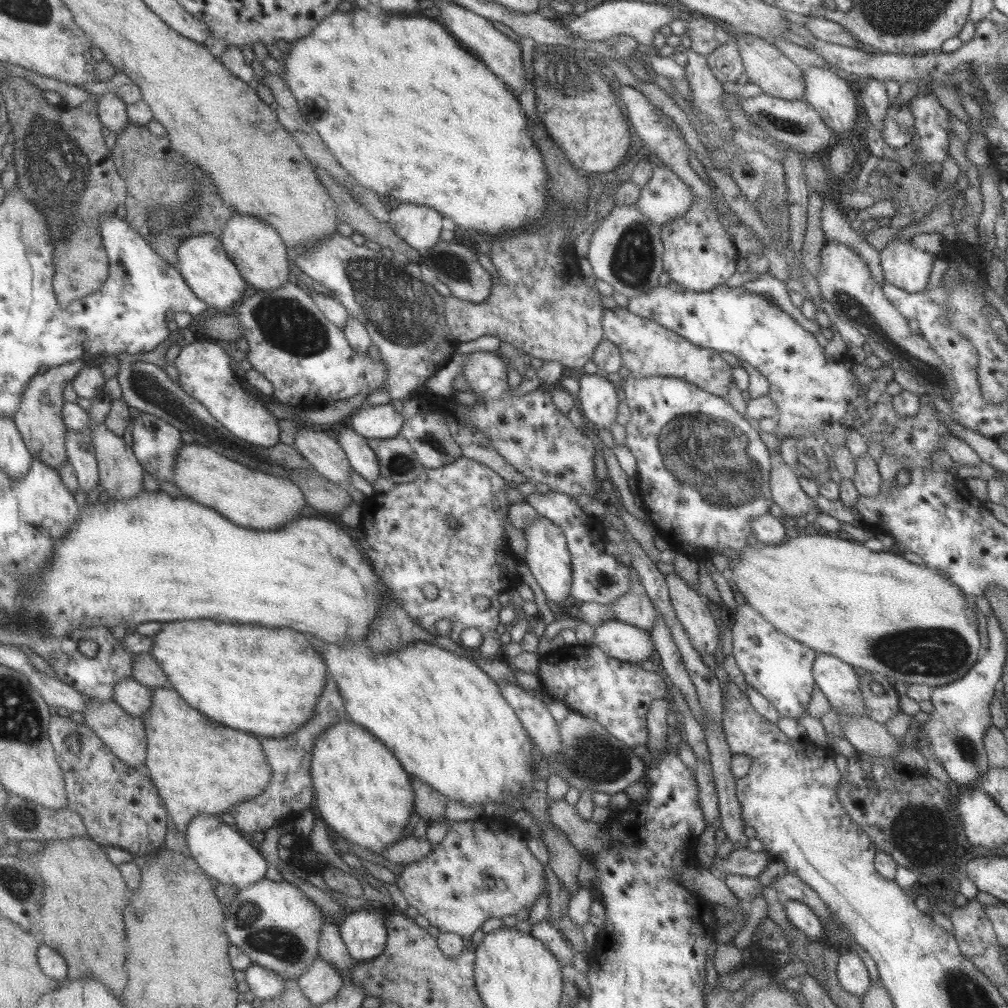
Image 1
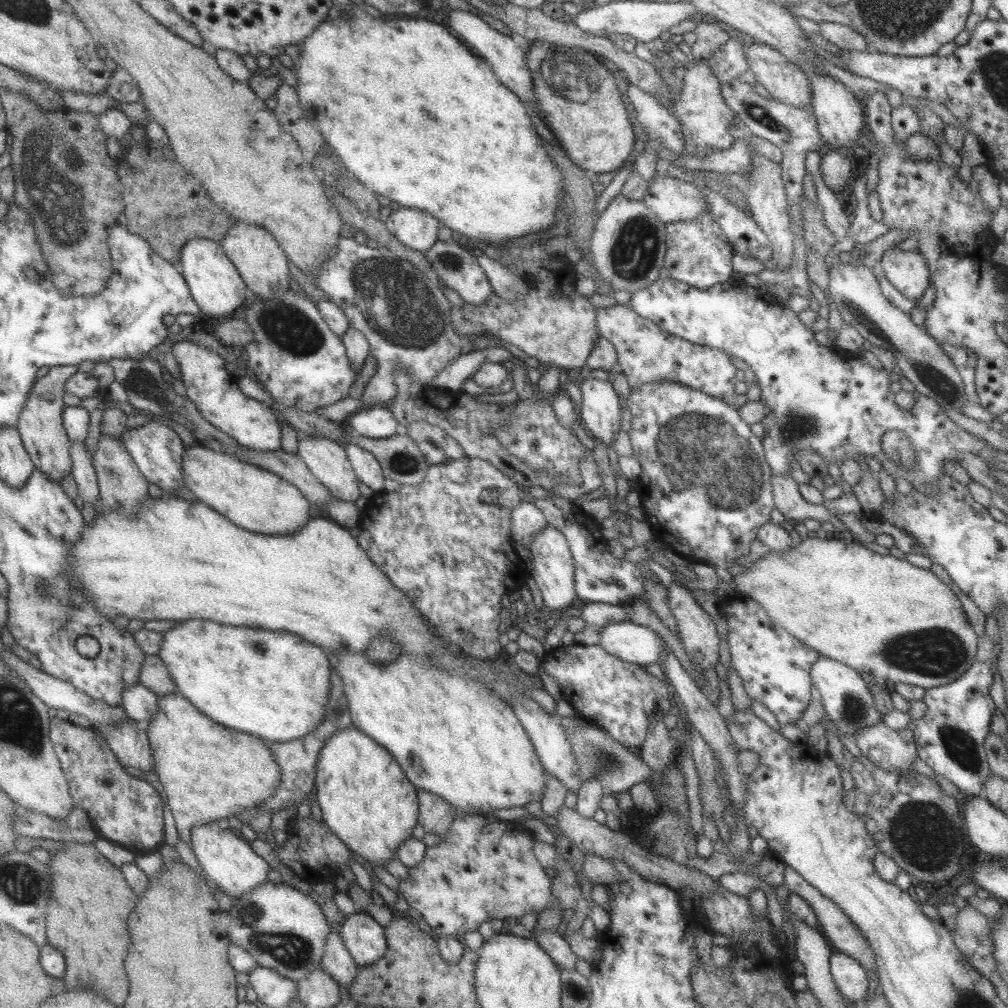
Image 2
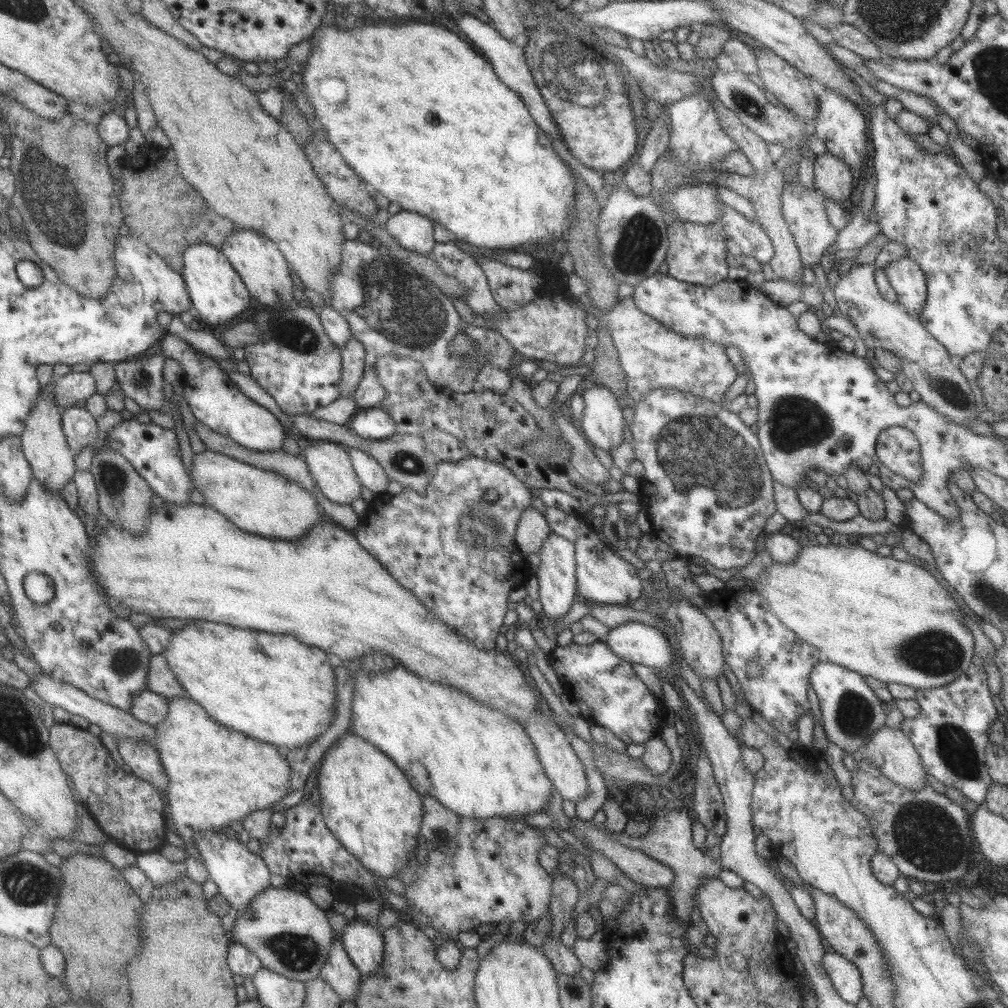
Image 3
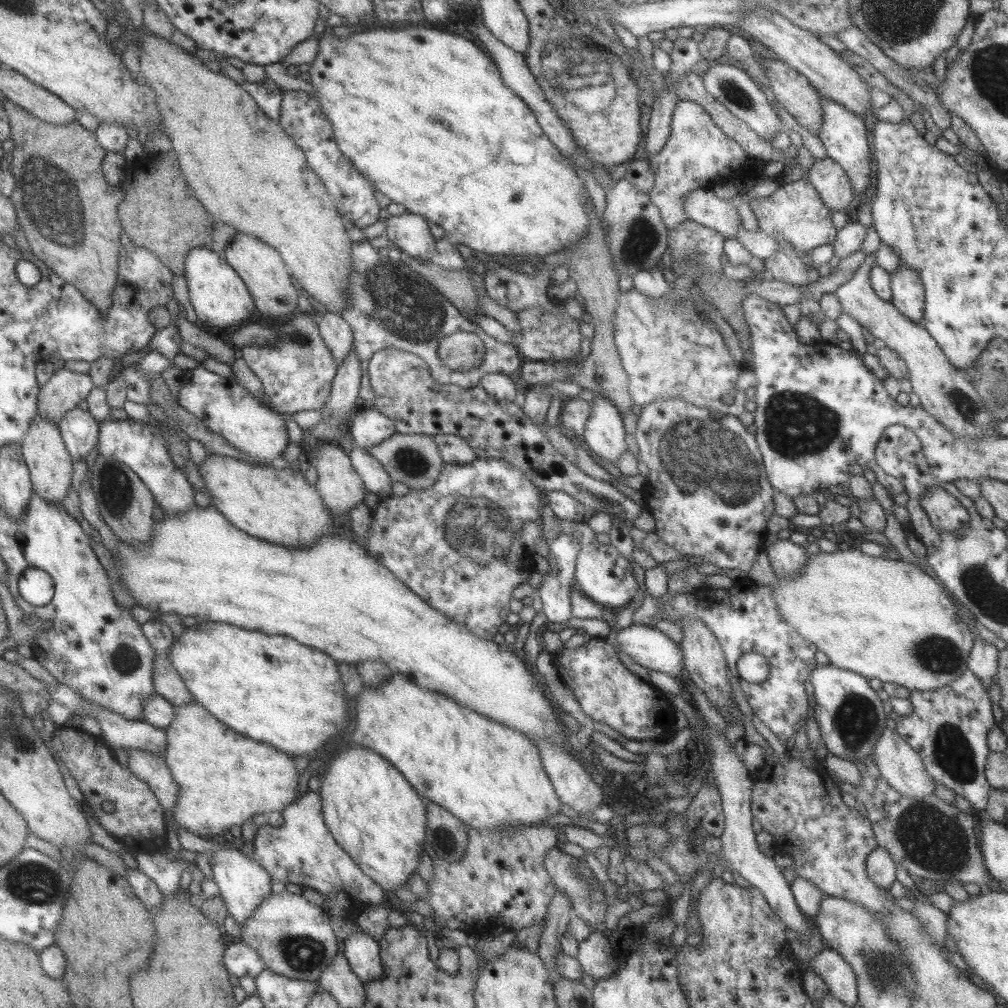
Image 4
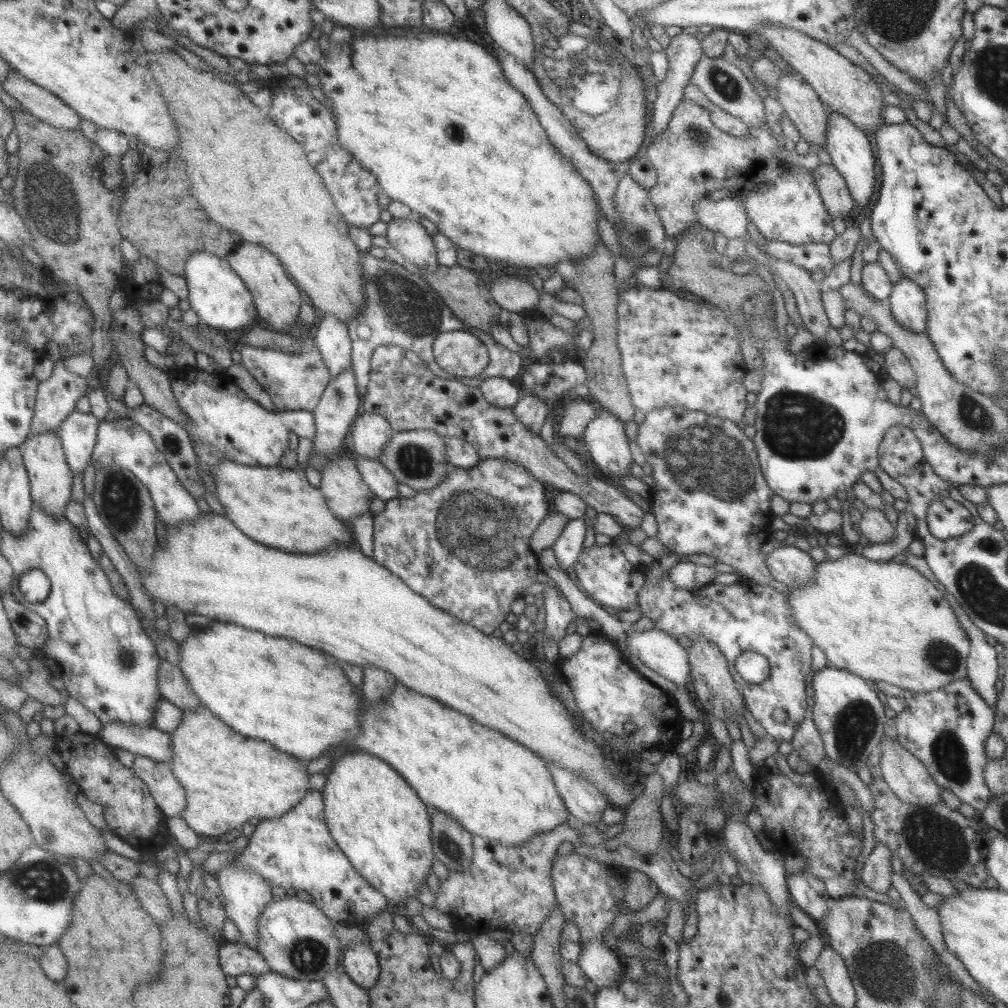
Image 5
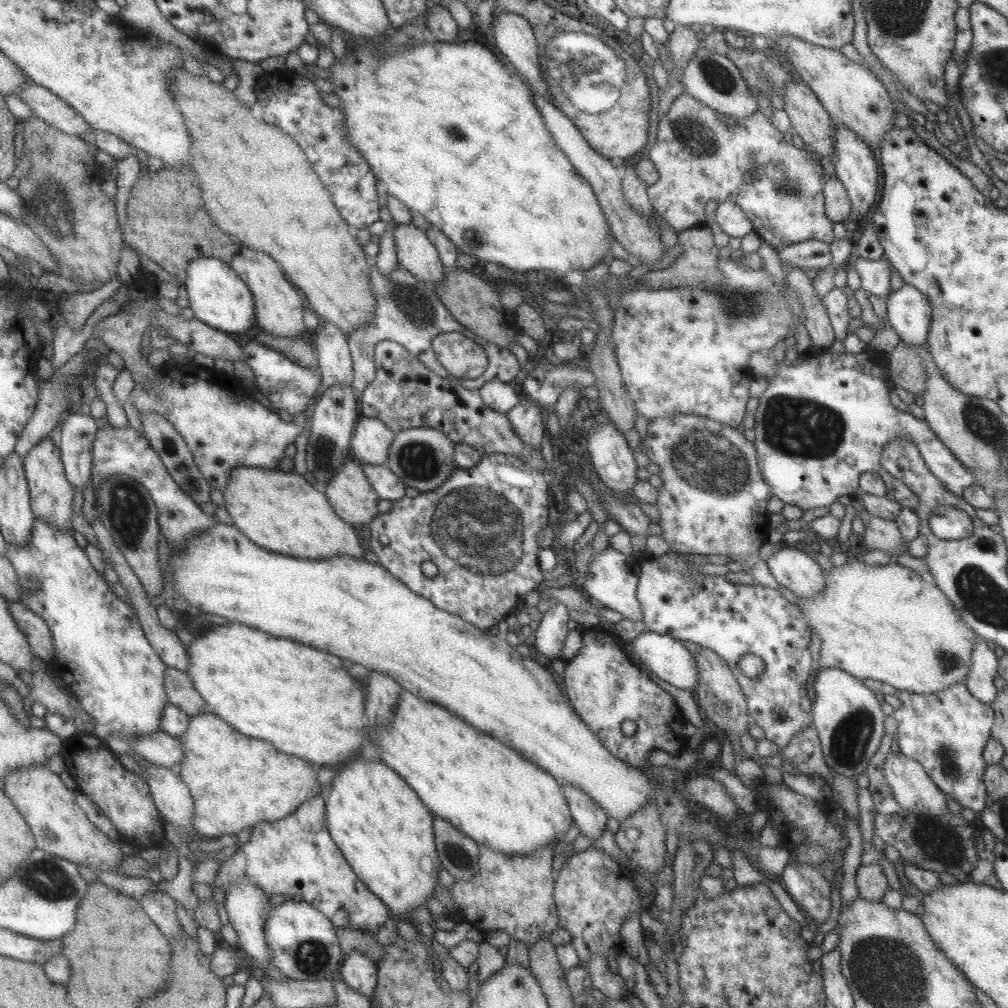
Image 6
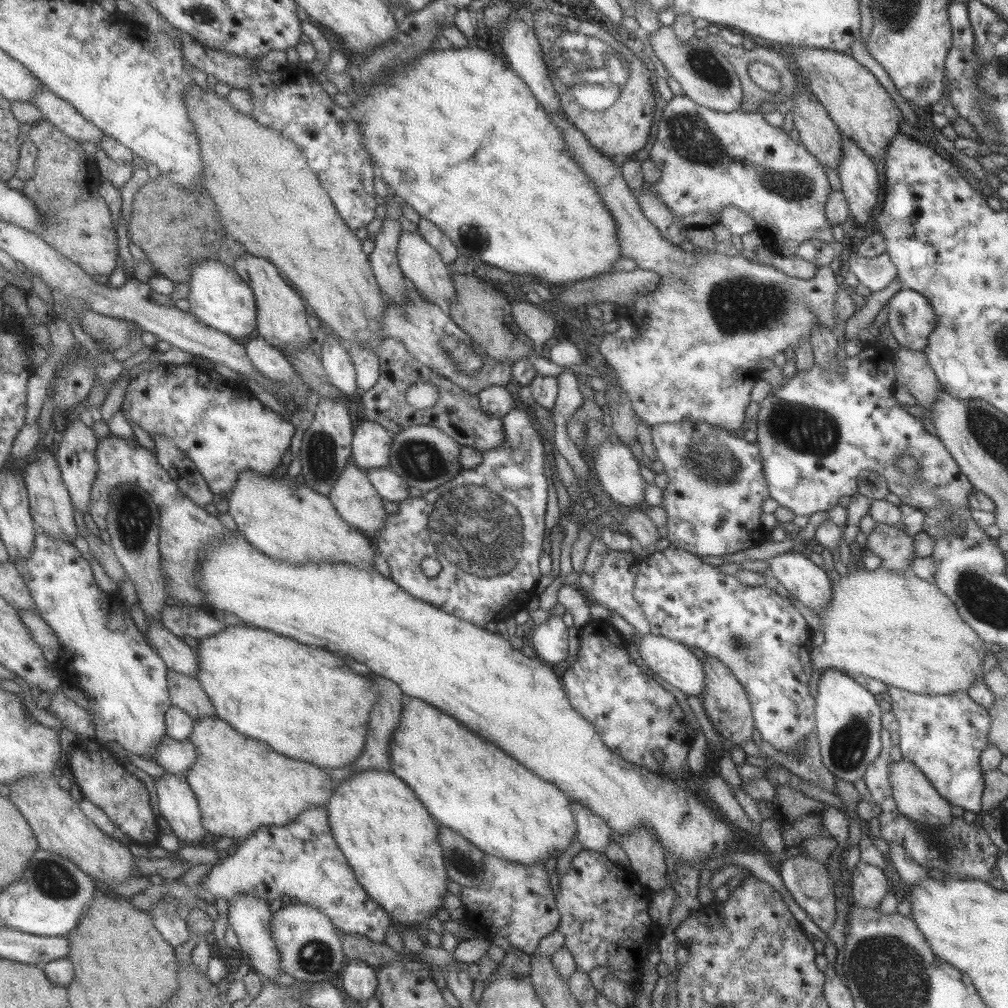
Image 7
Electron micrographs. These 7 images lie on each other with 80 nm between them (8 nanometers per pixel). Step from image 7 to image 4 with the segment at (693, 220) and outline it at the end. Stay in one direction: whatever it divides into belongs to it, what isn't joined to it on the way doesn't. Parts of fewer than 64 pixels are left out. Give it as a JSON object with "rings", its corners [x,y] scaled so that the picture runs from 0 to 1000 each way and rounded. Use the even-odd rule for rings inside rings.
{"rings":[[[674,99],[671,102],[667,111],[665,132],[660,143],[652,151],[646,152],[642,158],[649,173],[649,184],[643,190],[643,196],[655,210],[656,218],[662,228],[670,226],[673,222],[683,217],[678,205],[676,205],[678,203],[676,199],[686,189],[693,187],[706,187],[709,183],[719,183],[720,181],[725,181],[730,185],[732,180],[738,178],[750,180],[749,173],[745,169],[747,166],[748,170],[751,163],[747,163],[747,159],[743,157],[732,141],[725,139],[711,127],[711,124],[705,119],[705,116],[697,109],[695,104],[685,100]],[[801,178],[774,183],[761,196],[743,198],[752,226],[761,234],[778,236],[798,253],[802,248],[819,242],[821,245],[829,233],[829,226],[825,223],[823,208],[813,197],[812,190],[802,182]]]}

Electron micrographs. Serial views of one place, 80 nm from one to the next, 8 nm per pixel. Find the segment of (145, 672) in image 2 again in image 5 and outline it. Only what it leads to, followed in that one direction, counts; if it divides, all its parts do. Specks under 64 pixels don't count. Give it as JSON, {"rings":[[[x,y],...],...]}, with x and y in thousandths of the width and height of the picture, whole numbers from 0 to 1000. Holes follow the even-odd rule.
{"rings":[[[159,654],[156,666],[156,681],[161,692],[181,705],[200,700],[198,694],[186,679],[186,675],[180,669],[179,663],[165,655]]]}

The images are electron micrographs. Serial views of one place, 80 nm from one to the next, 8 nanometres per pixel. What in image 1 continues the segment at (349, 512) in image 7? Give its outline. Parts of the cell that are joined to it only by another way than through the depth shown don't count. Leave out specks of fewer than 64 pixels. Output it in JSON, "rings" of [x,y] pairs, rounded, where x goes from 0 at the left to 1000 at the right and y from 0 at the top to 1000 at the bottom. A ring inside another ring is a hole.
{"rings":[[[297,425],[290,442],[309,461],[314,473],[333,480],[350,498],[358,501],[363,492],[346,478],[348,464],[331,431],[322,426]]]}

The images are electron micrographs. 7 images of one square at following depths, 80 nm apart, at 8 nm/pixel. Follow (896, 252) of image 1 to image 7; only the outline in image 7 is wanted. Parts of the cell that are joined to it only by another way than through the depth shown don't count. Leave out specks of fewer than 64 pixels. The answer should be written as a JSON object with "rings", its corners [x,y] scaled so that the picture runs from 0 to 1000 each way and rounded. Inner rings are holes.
{"rings":[[[893,286],[879,301],[880,320],[893,345],[914,349],[929,322],[922,299],[906,288]]]}

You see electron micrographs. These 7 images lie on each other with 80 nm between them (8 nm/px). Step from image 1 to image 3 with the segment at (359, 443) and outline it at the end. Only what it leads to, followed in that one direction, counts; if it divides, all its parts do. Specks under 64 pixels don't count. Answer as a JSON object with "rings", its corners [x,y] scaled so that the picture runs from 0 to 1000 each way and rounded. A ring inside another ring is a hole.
{"rings":[[[346,444],[346,457],[359,484],[369,489],[381,489],[385,475],[378,462],[363,448]]]}

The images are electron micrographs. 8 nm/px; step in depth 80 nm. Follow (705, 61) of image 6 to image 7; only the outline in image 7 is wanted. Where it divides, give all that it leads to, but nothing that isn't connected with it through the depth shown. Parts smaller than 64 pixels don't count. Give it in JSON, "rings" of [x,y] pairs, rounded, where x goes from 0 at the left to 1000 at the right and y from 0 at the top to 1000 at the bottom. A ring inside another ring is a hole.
{"rings":[[[656,24],[649,33],[643,34],[643,41],[650,57],[654,59],[663,75],[675,83],[678,94],[688,101],[711,111],[733,110],[736,91],[729,69],[713,52],[701,45],[696,38],[688,35],[680,42],[676,42],[672,40],[666,25]]]}

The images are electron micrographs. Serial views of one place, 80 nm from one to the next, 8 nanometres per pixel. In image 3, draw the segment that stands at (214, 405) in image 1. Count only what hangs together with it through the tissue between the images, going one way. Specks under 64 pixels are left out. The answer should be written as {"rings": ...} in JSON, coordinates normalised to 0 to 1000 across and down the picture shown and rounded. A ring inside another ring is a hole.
{"rings":[[[164,329],[158,336],[160,351],[175,357],[185,372],[189,383],[181,385],[186,403],[190,407],[193,416],[210,429],[231,437],[240,444],[253,448],[271,448],[280,444],[285,427],[279,423],[275,415],[242,393],[227,374],[216,364],[214,355],[199,352],[188,341],[172,331]]]}

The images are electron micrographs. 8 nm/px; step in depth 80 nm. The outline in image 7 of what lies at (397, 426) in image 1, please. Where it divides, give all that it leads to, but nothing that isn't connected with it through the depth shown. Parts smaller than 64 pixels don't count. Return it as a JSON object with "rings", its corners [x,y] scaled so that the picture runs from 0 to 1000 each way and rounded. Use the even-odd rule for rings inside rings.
{"rings":[[[369,417],[359,418],[349,432],[347,459],[362,468],[385,463],[390,432]]]}

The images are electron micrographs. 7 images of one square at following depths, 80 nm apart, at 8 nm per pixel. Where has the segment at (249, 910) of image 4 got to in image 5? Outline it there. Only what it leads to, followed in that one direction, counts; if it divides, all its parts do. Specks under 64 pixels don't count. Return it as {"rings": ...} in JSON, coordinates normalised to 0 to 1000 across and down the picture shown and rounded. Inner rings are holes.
{"rings":[[[232,852],[230,856],[223,858],[215,867],[218,892],[221,895],[224,911],[233,918],[238,925],[238,935],[254,943],[255,939],[255,912],[263,904],[263,900],[270,895],[269,880],[259,870],[253,868],[248,863],[241,863],[234,858]]]}

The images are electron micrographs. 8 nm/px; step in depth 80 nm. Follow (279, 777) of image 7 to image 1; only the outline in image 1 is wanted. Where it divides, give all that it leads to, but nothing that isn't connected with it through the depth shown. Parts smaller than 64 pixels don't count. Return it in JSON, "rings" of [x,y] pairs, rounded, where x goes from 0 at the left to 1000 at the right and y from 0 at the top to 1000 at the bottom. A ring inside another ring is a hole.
{"rings":[[[171,683],[151,684],[148,704],[141,710],[145,728],[145,751],[141,765],[148,769],[165,802],[174,822],[184,829],[186,818],[194,810],[209,810],[226,806],[230,800],[257,790],[270,771],[257,732],[214,717],[189,702]]]}

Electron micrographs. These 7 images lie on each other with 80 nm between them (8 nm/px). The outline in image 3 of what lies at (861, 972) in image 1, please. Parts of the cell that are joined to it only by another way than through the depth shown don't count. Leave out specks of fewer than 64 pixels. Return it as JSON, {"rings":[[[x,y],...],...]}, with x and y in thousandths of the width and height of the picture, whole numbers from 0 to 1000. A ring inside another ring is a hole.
{"rings":[[[821,941],[814,950],[814,956],[826,980],[838,994],[849,996],[855,990],[855,974],[849,958]]]}

